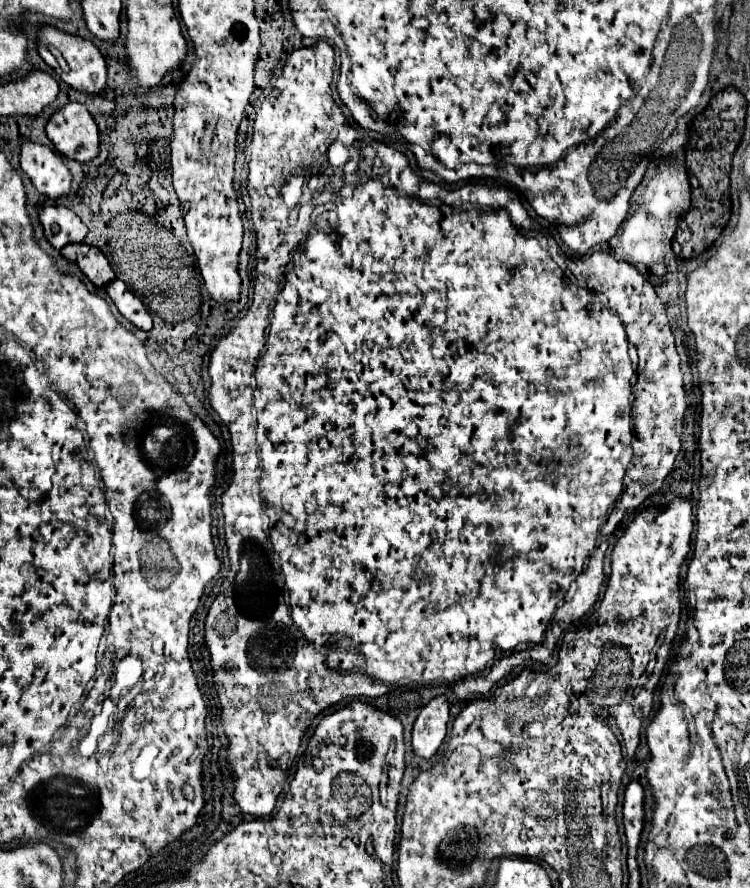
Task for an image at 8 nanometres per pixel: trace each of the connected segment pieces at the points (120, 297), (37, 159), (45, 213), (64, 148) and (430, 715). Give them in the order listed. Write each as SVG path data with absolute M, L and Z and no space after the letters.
M114 279L112 283L106 285L106 293L110 295L110 299L114 301L114 305L118 307L118 311L122 313L122 317L126 321L130 321L132 325L150 331L152 329L152 317L148 313L148 309L144 307L144 303L132 295L126 287L126 283L122 279Z
M24 143L20 151L20 167L42 195L58 199L70 193L72 173L62 157L48 145Z
M58 205L44 207L40 211L40 223L44 227L46 239L52 243L54 249L62 249L68 243L82 243L84 237L88 235L88 227L80 221L80 217Z
M70 103L54 113L46 125L48 139L68 159L88 163L98 155L98 127L80 103Z
M434 697L420 709L412 729L412 749L418 757L430 759L438 751L440 743L446 737L448 715L446 697Z

